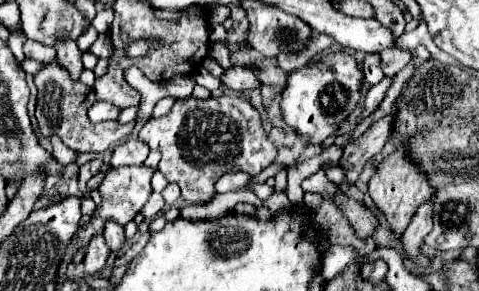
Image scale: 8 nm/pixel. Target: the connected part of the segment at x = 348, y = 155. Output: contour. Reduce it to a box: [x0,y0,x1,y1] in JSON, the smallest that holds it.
[340,106,396,182]

